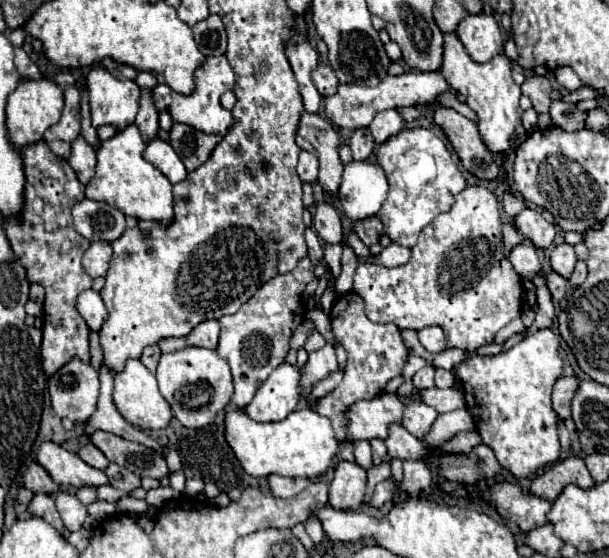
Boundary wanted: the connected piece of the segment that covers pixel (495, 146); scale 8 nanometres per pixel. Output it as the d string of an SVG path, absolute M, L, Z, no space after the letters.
M445 33L445 51L443 51L443 75L455 87L457 93L463 93L467 99L465 103L477 113L479 117L479 133L485 141L487 149L493 153L505 153L511 147L511 139L521 123L519 117L519 97L521 87L511 79L511 61L507 55L499 53L495 59L487 63L477 63L469 57L463 43L459 41L457 33Z

